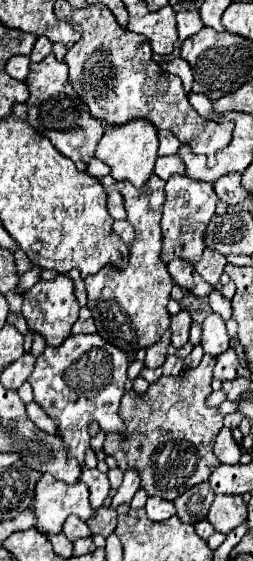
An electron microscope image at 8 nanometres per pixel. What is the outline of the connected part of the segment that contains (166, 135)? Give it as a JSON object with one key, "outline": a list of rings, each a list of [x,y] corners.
{"outline":[[[158,130],[158,140],[160,140],[158,156],[170,156],[170,154],[176,154],[178,148],[180,148],[180,142],[178,142],[178,138],[174,138],[172,132]]]}

